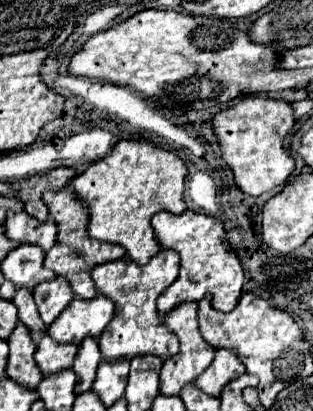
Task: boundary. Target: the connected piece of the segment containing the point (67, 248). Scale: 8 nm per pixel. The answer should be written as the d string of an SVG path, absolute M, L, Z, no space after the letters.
M70 187L62 189L62 191L46 191L44 193L44 203L48 205L48 213L50 219L58 225L58 237L56 237L56 245L46 253L44 259L44 267L54 271L56 275L62 275L74 295L82 297L82 299L92 299L96 295L96 285L90 277L92 269L100 263L108 263L108 261L116 261L122 259L126 255L126 251L120 245L114 243L100 243L100 241L90 241L88 233L86 233L86 225L88 225L88 213L84 209L84 205L80 201L76 201L74 191Z

